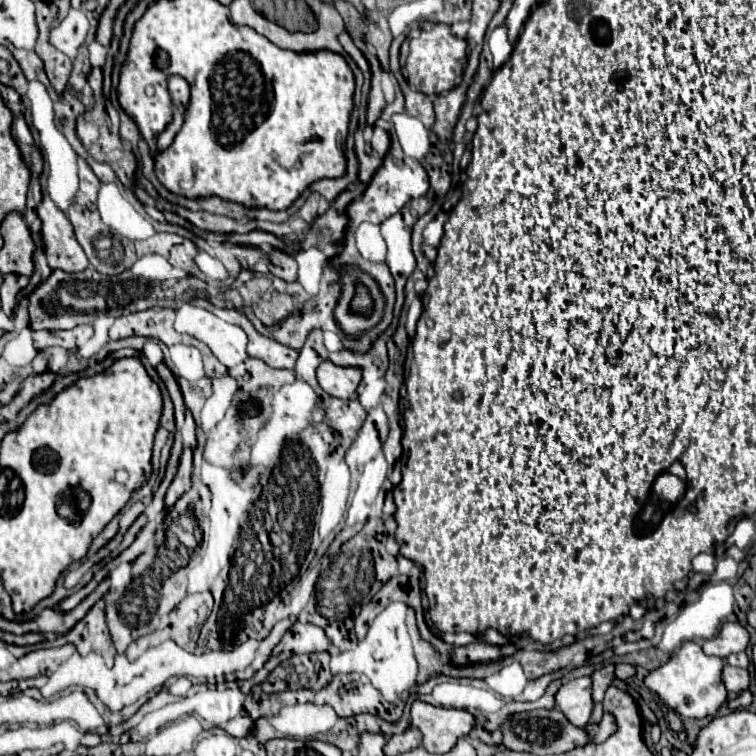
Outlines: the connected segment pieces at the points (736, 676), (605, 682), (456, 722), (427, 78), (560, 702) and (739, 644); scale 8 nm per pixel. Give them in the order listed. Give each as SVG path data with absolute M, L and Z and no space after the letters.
M725 664L723 672L721 672L721 680L731 694L739 694L739 692L747 690L747 686L749 686L749 672L745 668L735 668L735 666Z
M607 664L607 666L597 668L597 670L591 674L591 680L593 680L593 700L595 700L595 702L601 702L601 700L603 700L607 686L613 682L613 676L615 676L613 670L615 670L615 666L613 666L613 664Z
M415 700L411 706L411 724L423 734L423 748L433 754L449 752L459 736L473 728L473 716L467 710L431 706Z
M435 23L431 30L421 30L421 34L409 42L409 56L407 56L409 78L407 82L411 88L423 94L447 92L455 86L457 76L463 74L465 58L467 58L467 42L461 38L455 38L448 25Z
M589 676L565 682L555 694L555 708L563 712L571 724L585 726L593 710Z
M727 622L727 624L723 624L723 628L717 636L703 642L703 652L709 656L727 658L733 652L745 650L747 644L749 644L747 630L739 622Z

